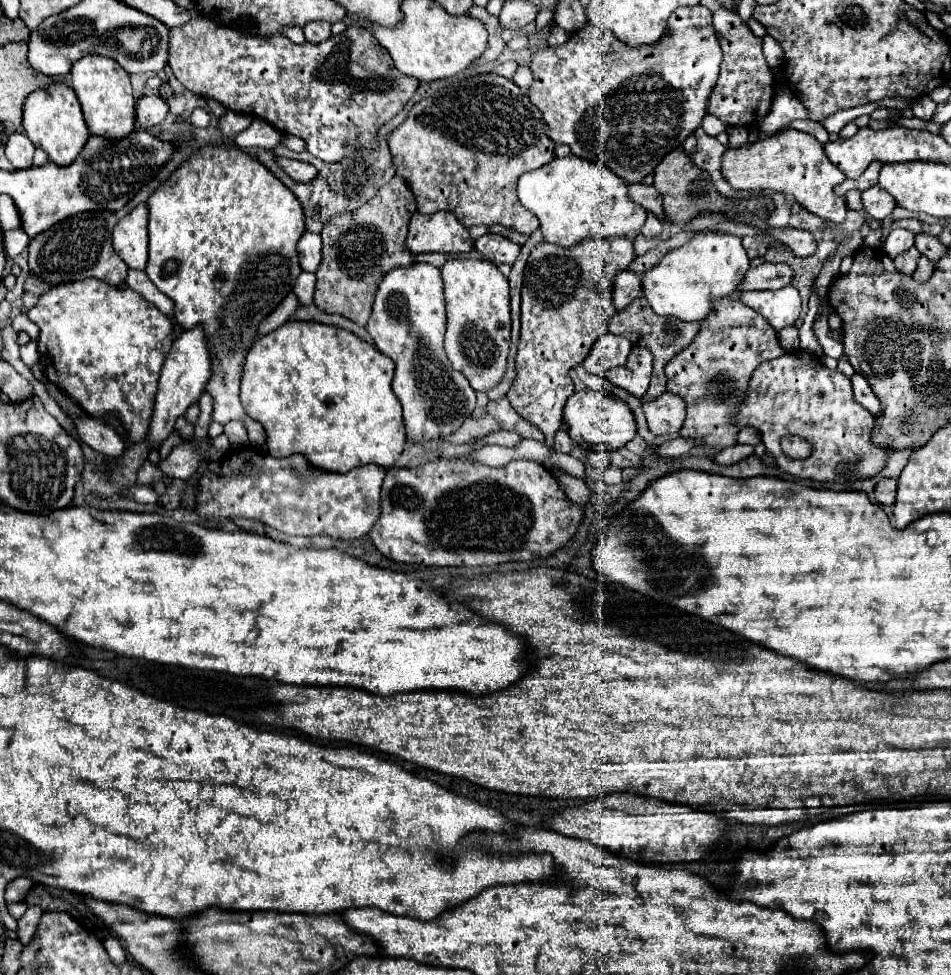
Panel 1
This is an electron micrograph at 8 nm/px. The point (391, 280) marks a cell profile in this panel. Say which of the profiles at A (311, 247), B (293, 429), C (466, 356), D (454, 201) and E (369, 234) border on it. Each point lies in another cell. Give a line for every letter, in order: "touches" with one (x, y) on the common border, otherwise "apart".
A: apart
B: touches (392, 389)
C: touches (444, 336)
D: apart
E: touches (379, 286)

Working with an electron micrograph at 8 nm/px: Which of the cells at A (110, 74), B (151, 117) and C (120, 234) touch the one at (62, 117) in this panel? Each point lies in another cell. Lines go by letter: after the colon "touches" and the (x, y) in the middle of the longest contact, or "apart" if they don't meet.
A: touches (80, 108)
B: apart
C: apart

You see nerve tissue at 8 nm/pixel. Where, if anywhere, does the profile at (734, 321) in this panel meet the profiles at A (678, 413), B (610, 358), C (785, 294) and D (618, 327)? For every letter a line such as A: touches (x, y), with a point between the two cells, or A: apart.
A: touches (683, 401)
B: apart
C: touches (758, 312)
D: touches (676, 353)

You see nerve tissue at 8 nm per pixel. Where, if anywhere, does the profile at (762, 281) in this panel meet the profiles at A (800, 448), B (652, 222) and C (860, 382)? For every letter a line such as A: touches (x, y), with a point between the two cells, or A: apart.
A: apart
B: apart
C: apart

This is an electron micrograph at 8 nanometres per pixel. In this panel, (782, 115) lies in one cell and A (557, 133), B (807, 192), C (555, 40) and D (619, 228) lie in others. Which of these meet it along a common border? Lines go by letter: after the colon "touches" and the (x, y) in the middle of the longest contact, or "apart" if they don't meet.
A: apart
B: touches (776, 133)
C: apart
D: apart

